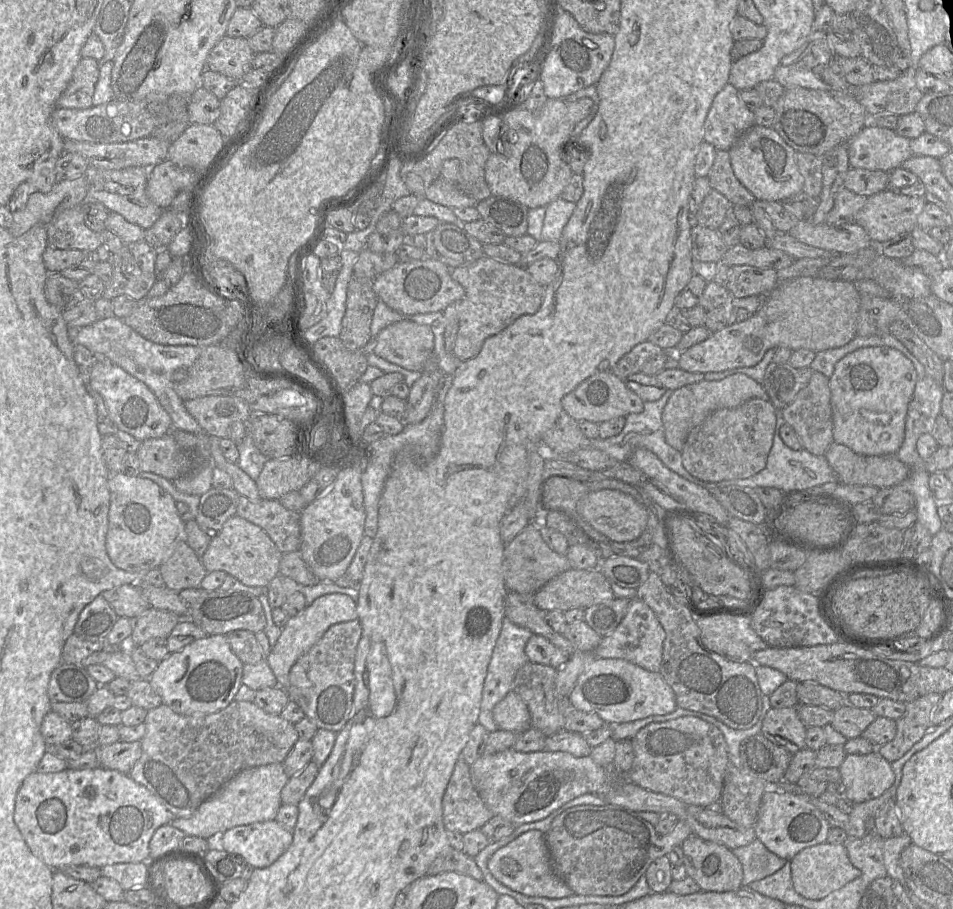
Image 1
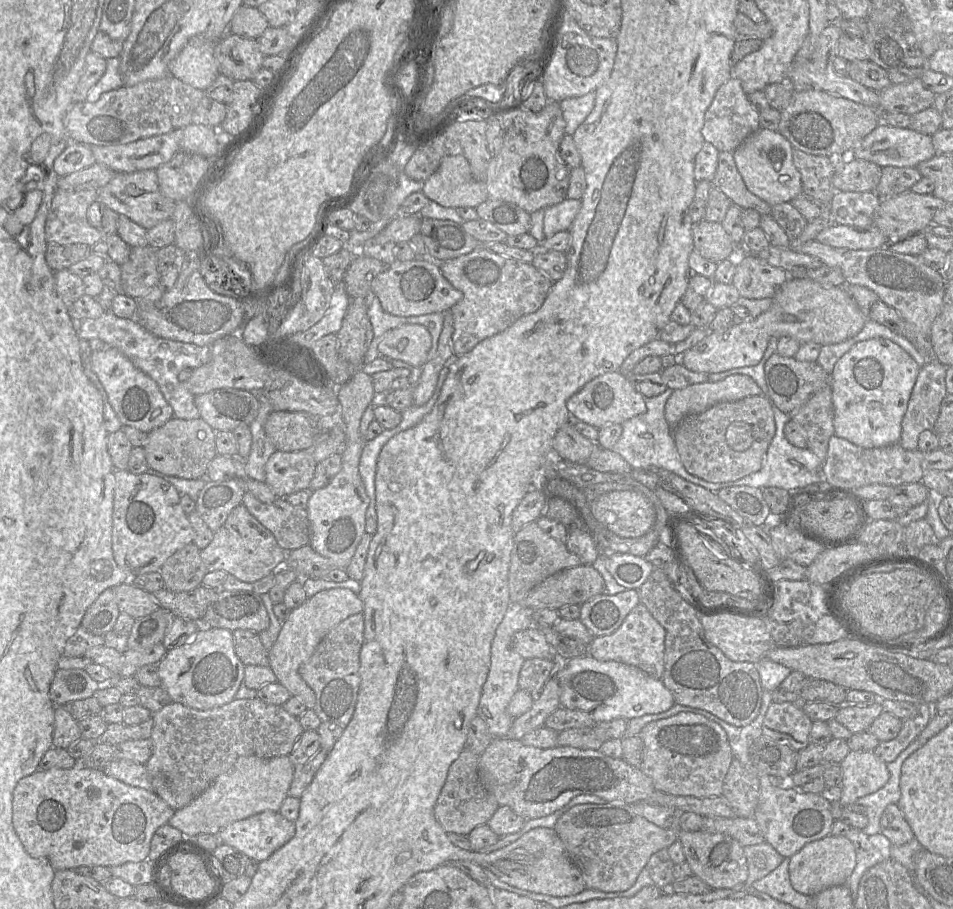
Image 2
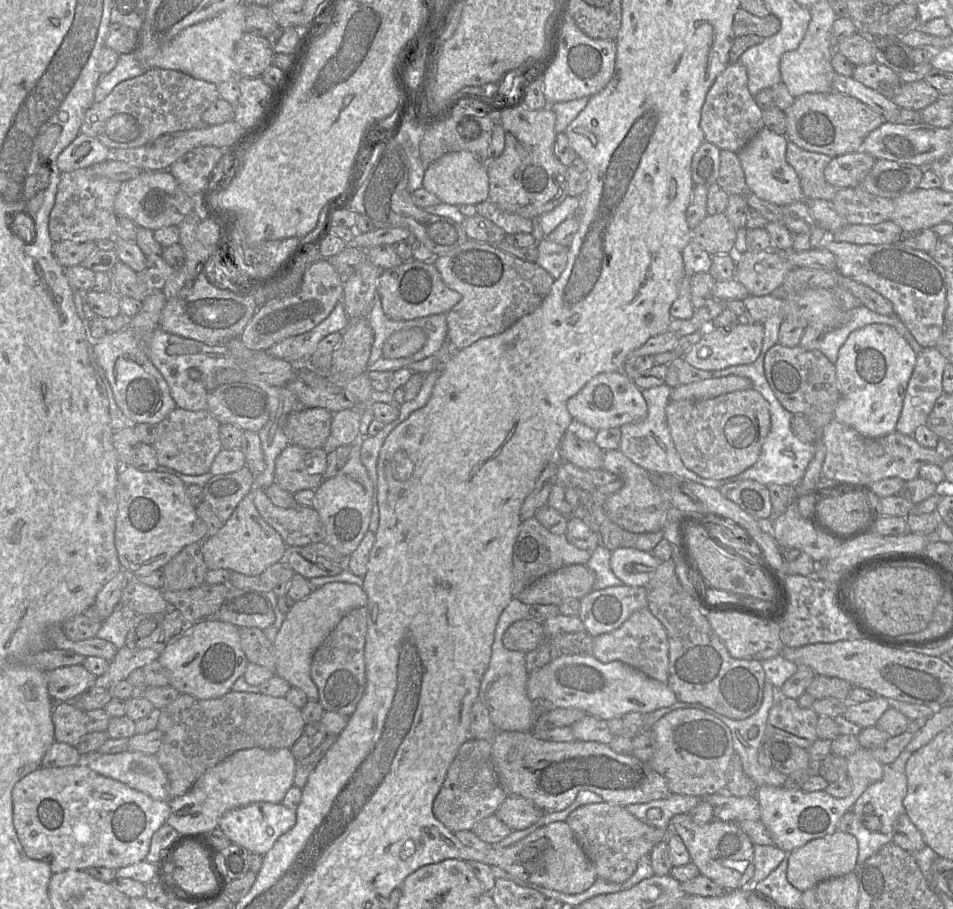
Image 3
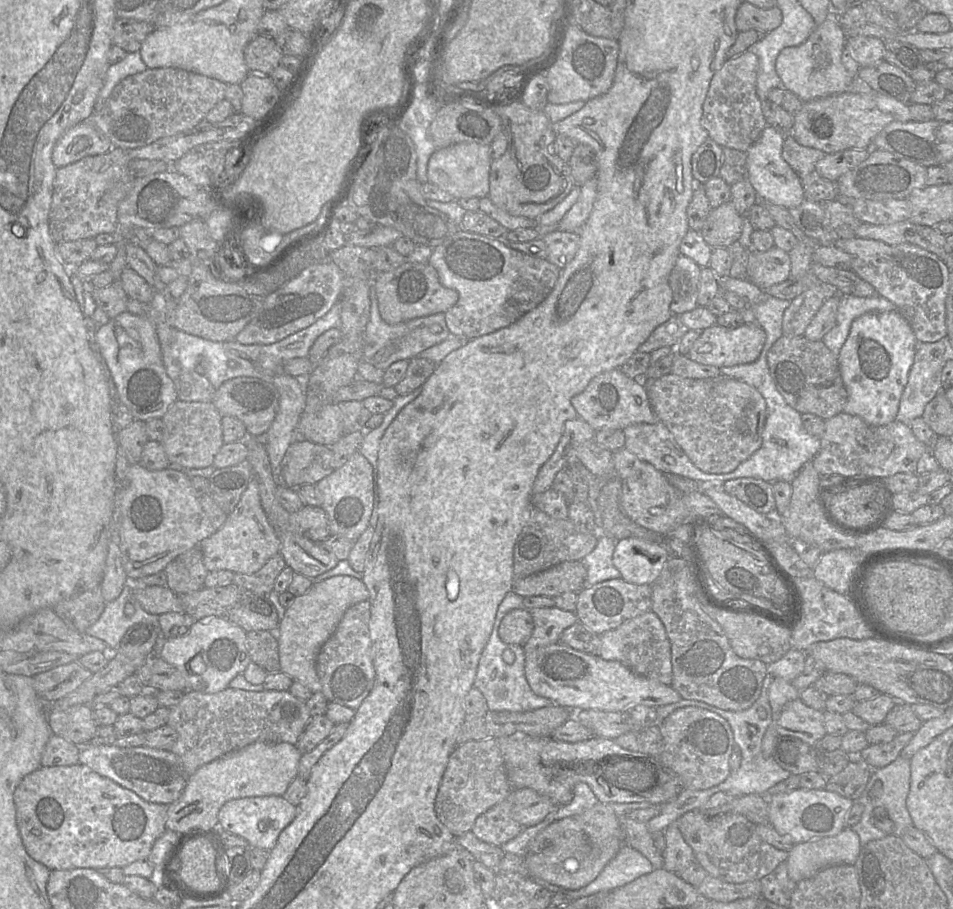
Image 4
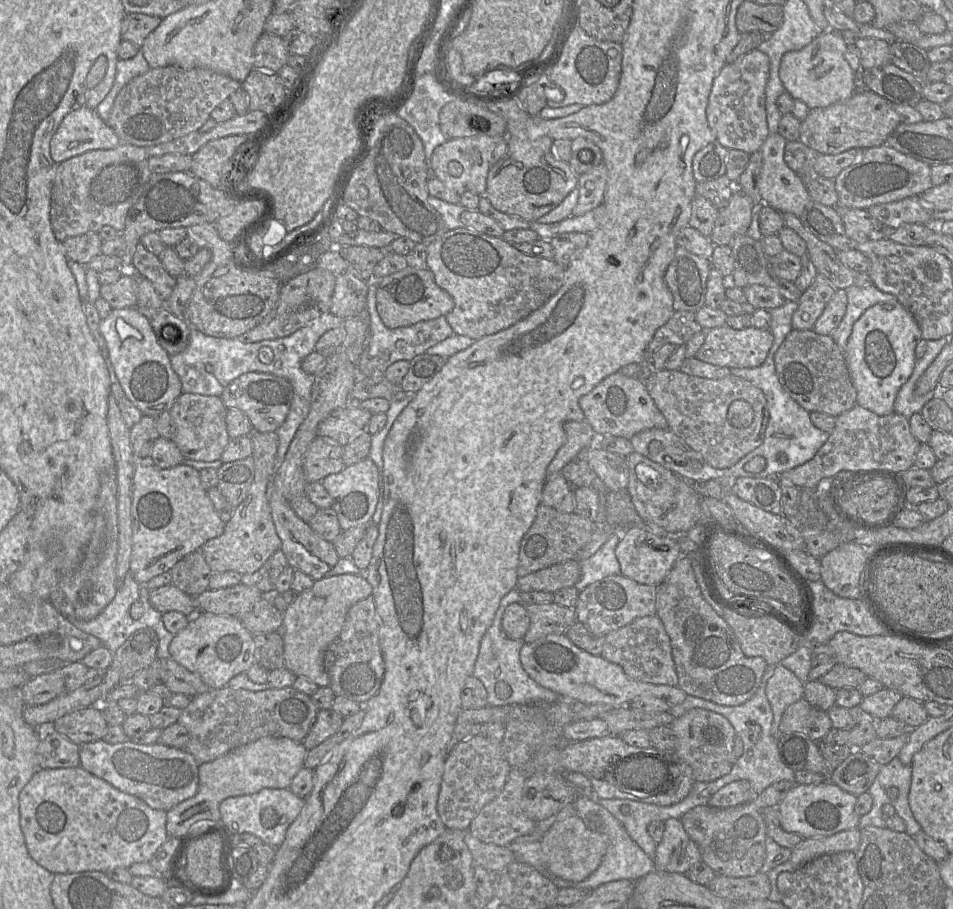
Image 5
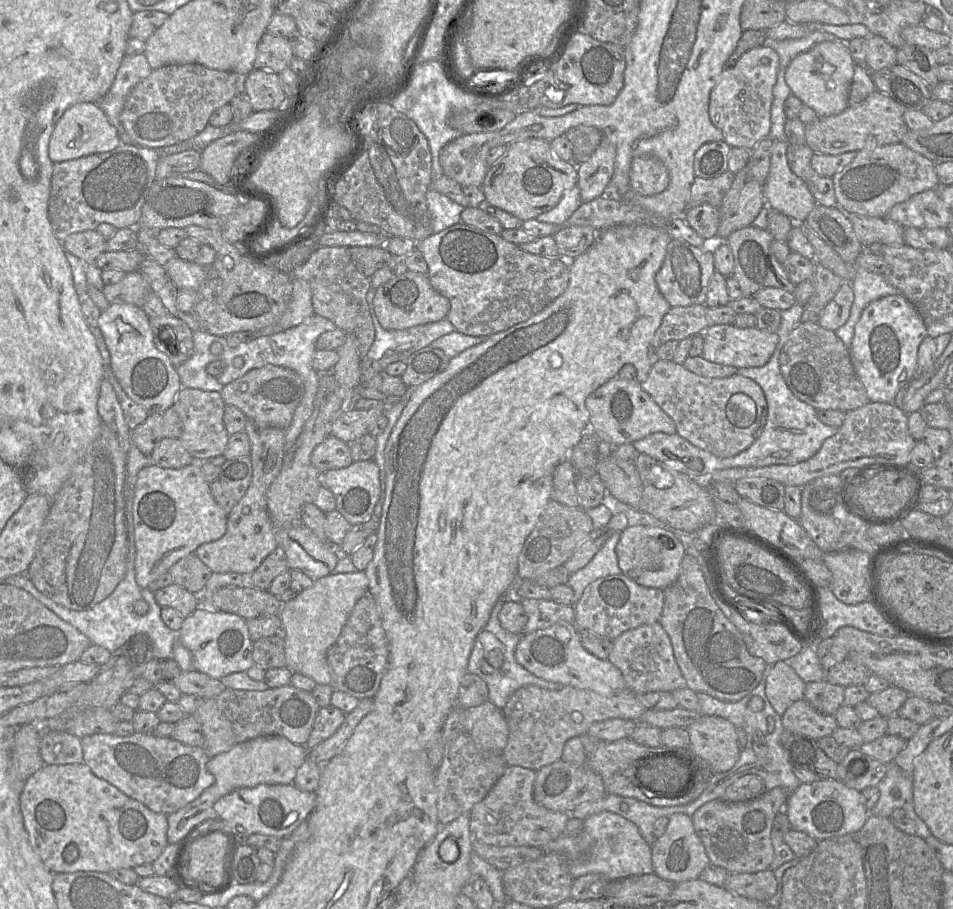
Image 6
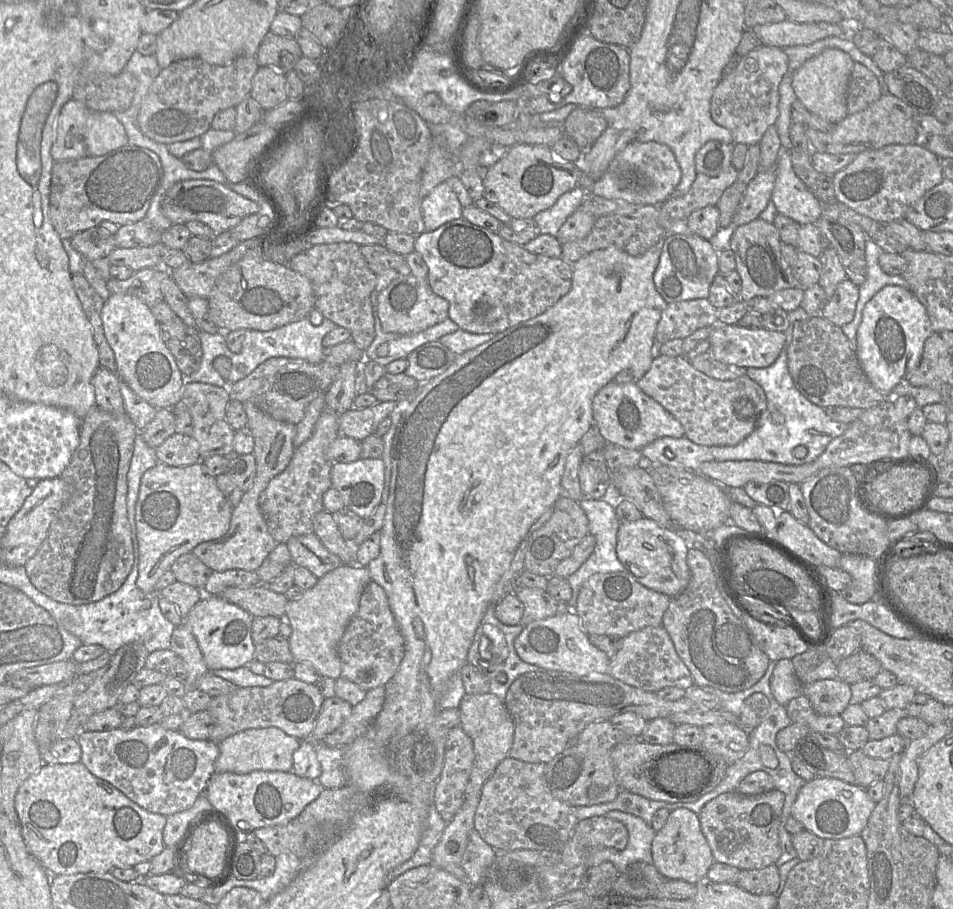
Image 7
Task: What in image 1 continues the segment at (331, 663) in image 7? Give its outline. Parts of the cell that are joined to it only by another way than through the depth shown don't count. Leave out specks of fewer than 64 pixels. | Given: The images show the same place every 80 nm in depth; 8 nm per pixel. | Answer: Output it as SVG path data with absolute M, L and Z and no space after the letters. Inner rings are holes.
M325 594L306 606L296 616L290 617L274 647L267 656L267 662L277 678L278 686L288 694L289 673L296 661L305 654L334 624L358 618L357 603L347 594Z

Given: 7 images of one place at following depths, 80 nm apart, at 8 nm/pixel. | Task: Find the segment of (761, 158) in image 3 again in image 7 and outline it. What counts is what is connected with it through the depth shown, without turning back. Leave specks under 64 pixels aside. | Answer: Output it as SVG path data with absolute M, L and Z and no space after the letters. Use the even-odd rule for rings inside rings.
M781 149L774 170L776 181L772 191L771 201L774 203L777 212L795 220L800 225L815 224L823 214L823 204L794 172L788 150Z

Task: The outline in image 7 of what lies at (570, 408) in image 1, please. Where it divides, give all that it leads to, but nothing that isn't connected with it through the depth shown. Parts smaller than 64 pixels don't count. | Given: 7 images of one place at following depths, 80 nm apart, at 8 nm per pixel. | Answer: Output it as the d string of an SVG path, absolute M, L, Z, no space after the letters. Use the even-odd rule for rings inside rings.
M612 381L608 383L595 395L592 409L594 422L607 443L641 450L661 437L685 437L685 429L680 421L660 403L645 394L636 382L618 384Z

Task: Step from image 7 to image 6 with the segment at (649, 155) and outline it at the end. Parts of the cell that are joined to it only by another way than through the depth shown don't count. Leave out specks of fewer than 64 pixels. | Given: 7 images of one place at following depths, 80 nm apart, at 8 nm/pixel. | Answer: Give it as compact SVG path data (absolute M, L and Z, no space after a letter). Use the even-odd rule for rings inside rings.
M653 156L632 160L629 169L631 194L652 196L661 193L669 184L669 173L664 164Z

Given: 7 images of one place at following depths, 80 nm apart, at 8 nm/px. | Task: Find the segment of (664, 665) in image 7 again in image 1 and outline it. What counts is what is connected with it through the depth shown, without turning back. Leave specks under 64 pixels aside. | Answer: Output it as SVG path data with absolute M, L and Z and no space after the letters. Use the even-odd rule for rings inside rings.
M633 598L617 628L602 637L593 653L597 658L623 659L650 672L660 673L665 637L666 633L652 609L643 600Z

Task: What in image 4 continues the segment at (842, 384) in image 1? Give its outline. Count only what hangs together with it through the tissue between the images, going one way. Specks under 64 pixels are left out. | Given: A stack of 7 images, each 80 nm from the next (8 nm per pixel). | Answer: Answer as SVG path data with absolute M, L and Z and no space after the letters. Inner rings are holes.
M898 310L868 312L853 321L838 363L847 391L846 414L859 416L868 425L883 426L894 420L915 358L917 339Z

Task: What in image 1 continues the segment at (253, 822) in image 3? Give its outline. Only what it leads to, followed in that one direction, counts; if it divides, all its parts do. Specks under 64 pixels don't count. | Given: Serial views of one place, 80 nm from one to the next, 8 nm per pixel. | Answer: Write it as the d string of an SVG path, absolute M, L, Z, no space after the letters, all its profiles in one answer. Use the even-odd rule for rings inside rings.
M271 820L233 827L220 836L218 843L254 868L266 868L289 848L292 840L293 832Z

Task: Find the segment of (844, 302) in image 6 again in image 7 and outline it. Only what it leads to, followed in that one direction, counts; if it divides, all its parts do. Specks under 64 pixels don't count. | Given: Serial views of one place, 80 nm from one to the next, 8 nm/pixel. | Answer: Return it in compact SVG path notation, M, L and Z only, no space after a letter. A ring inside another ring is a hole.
M845 278L837 285L835 292L825 302L819 314L842 327L853 319L858 298L859 286Z

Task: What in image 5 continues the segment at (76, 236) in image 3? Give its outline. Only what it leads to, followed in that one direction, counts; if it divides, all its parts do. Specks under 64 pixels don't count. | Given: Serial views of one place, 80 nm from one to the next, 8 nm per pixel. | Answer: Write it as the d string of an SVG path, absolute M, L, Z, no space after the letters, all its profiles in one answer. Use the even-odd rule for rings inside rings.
M120 143L113 149L91 150L57 164L50 206L50 222L55 238L63 242L67 238L87 232L98 232L104 226L111 226L121 233L125 228L129 210L152 176L148 166L148 148Z

